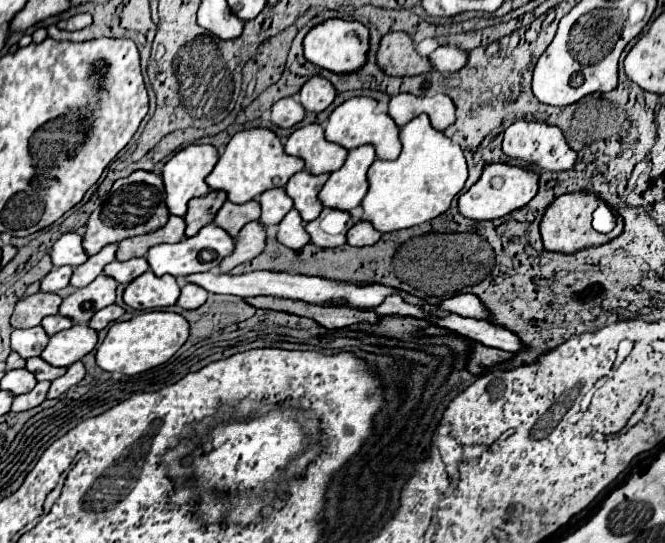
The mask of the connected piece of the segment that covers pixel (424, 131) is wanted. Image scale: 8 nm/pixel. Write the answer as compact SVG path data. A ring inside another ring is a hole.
M426 115L414 117L400 129L402 153L396 161L374 161L368 169L368 193L362 199L360 221L368 221L380 233L392 233L422 225L446 213L452 199L468 179L468 167L458 143L436 131Z

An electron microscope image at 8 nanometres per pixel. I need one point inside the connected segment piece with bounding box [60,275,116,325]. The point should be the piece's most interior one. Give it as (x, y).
(80, 306)

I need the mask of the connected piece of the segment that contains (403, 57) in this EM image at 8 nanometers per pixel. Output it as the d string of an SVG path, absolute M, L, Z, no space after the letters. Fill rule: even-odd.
M388 33L380 41L378 63L386 75L392 77L412 77L422 75L432 69L428 57L420 57L414 49L410 35L406 33Z

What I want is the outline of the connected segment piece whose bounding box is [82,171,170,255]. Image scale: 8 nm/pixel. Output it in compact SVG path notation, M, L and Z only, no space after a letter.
M134 171L132 175L116 181L108 193L108 199L92 211L82 235L82 249L86 251L86 255L96 255L110 243L120 243L128 237L144 235L164 227L168 217L170 215L164 207L164 185L160 175L154 175L150 171Z

